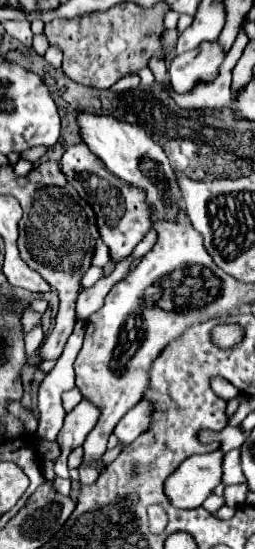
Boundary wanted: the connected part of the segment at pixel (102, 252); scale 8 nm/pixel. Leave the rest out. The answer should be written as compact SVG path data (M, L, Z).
M99 239L95 248L94 257L92 260L92 266L104 267L111 261L108 247Z

